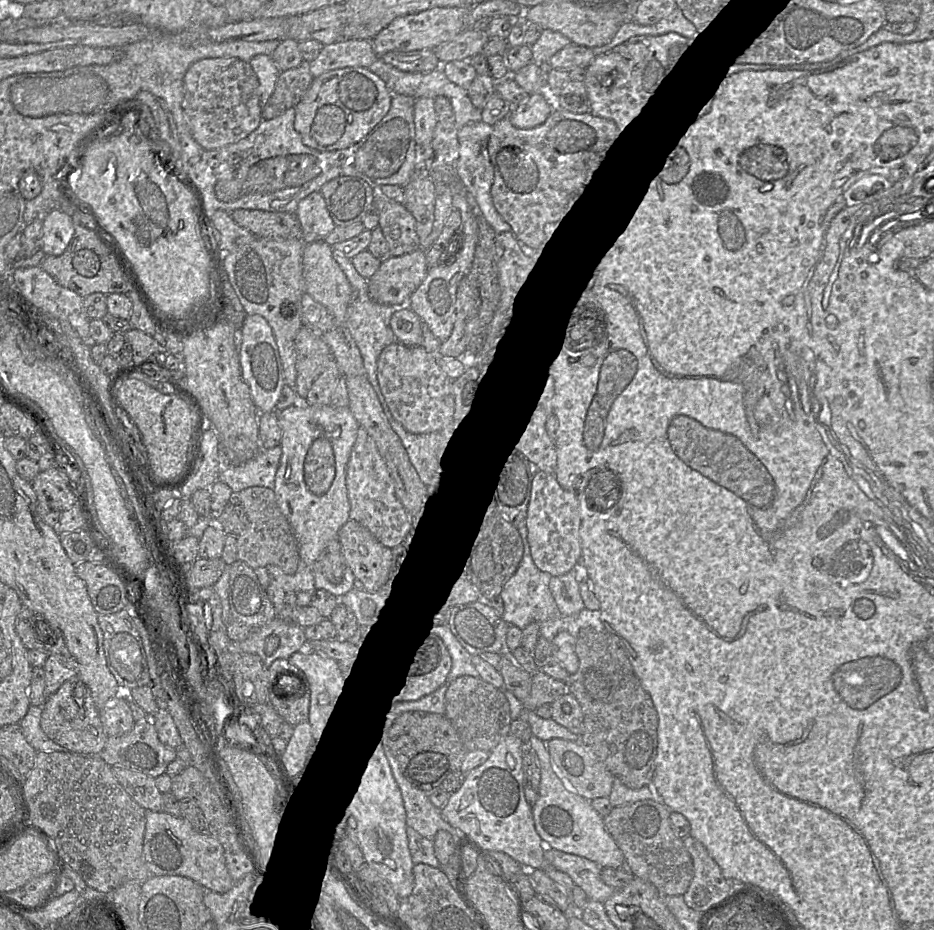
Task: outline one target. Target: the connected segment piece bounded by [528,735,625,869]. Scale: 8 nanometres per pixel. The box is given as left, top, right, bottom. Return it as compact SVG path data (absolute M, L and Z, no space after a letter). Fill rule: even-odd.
M531 736L529 745L536 753L540 768L537 801L532 808L534 827L544 844L564 853L586 858L601 868L625 868L625 858L605 828L604 817L577 793L570 792L557 778L547 750L547 742Z

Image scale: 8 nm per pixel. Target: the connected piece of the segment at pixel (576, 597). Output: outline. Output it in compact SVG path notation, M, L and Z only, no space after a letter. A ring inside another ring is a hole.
M570 571L549 580L551 595L563 616L579 613L585 608L579 592L579 583Z

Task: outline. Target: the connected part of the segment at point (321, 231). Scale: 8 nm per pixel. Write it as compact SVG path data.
M314 191L300 200L295 214L305 243L324 240L336 227L320 191Z

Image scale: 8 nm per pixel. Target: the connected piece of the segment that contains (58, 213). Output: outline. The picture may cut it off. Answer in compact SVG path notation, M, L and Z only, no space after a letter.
M53 209L42 217L40 248L46 255L59 256L67 248L75 227L72 218L60 209Z

